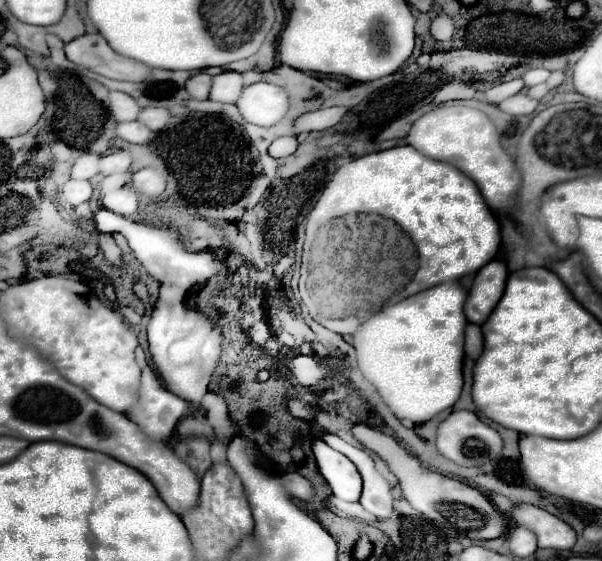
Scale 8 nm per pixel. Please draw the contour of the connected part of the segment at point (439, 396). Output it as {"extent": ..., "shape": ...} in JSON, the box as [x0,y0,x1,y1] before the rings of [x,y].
{"extent":[353,282,467,424],"shape":[[[459,282],[439,284],[397,304],[385,306],[353,334],[359,370],[377,388],[383,402],[399,420],[413,420],[415,424],[423,424],[439,412],[453,408],[453,404],[459,400],[463,388],[463,346],[467,326],[467,318],[463,314],[465,300],[467,290]]]}

